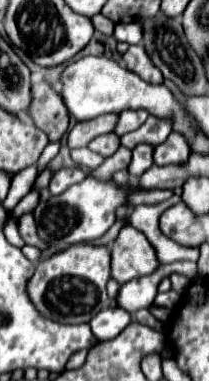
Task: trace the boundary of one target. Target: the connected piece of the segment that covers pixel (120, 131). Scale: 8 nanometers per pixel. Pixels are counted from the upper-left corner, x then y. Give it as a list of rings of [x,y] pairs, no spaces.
[[[145,109],[121,113],[121,115],[119,115],[119,123],[117,123],[117,127],[115,127],[115,133],[121,137],[121,135],[125,135],[125,133],[129,133],[129,131],[135,131],[135,129],[139,129],[139,127],[145,123],[147,117],[149,117],[149,113],[147,113]]]

